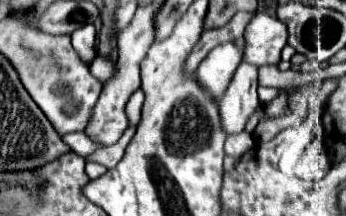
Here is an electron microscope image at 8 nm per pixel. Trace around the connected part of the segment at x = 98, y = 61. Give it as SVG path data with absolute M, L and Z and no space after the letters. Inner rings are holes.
M98 55L98 57L92 61L92 65L90 65L92 75L94 75L96 79L100 79L102 83L114 75L114 69L116 69L114 63L112 63L108 57L102 57L102 55Z

